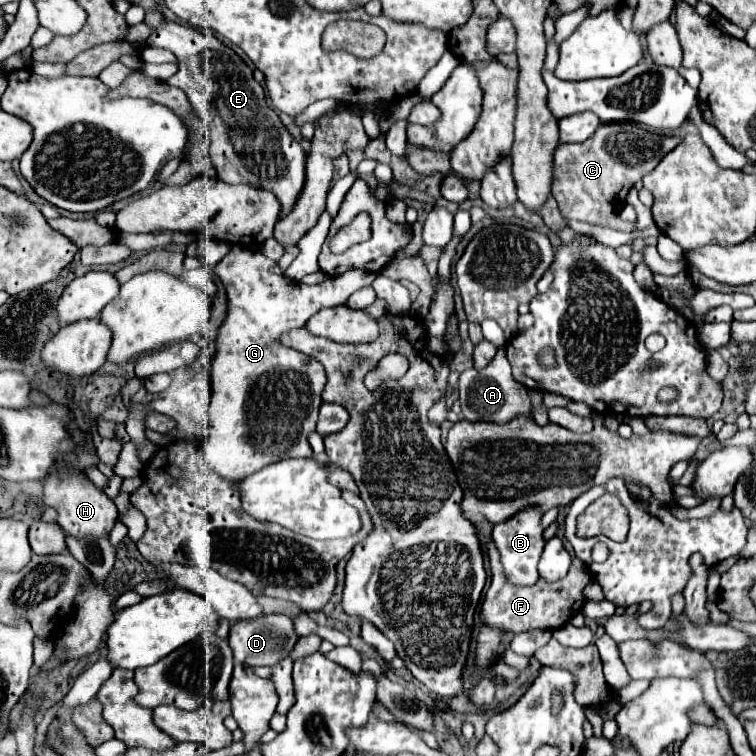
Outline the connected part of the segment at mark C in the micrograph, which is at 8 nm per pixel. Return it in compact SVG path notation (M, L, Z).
M601 124L591 138L581 144L559 144L555 148L555 184L553 198L569 220L587 224L617 226L617 212L625 206L629 190L649 174L681 138L651 134L635 124Z

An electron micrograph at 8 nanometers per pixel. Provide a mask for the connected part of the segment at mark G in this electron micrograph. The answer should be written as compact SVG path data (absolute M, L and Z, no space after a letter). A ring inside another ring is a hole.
M231 246L229 254L215 266L215 274L227 288L229 296L229 314L223 322L217 336L217 354L213 358L213 398L211 398L211 436L203 444L203 456L215 474L225 480L243 480L249 474L265 468L267 464L285 460L285 458L309 458L313 450L309 446L309 434L315 430L317 414L321 406L321 392L325 386L325 370L307 354L299 350L279 346L275 338L287 332L289 328L301 328L305 322L317 314L323 306L345 304L347 298L363 286L369 286L375 280L375 274L365 270L349 270L341 276L331 276L321 284L307 286L295 282L283 274L273 274L275 262L251 246Z

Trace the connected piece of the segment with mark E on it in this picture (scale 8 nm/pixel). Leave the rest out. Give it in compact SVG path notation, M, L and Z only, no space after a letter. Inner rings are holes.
M163 18L161 28L157 28L147 38L147 44L171 50L177 56L179 70L167 82L171 86L181 88L187 94L195 114L203 122L209 124L209 128L211 128L209 154L215 164L217 176L229 184L249 184L253 188L263 188L263 190L273 192L281 202L279 220L285 218L289 214L289 210L293 210L293 206L297 204L297 198L305 184L305 154L303 154L301 144L285 130L279 116L265 104L265 92L263 92L261 84L253 78L251 68L231 48L227 48L223 42L219 42L215 36L205 34L193 26L171 22L167 18Z

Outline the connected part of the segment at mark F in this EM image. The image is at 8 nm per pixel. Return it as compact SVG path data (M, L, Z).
M493 542L489 544L489 560L491 560L493 576L491 576L491 586L483 600L481 616L491 626L501 626L505 632L515 632L515 634L535 630L535 628L557 630L563 624L567 624L569 618L575 616L585 602L583 588L591 580L591 576L579 558L573 558L573 566L565 578L557 582L539 580L535 586L511 586L509 582L505 582L501 562L499 562L499 552Z

